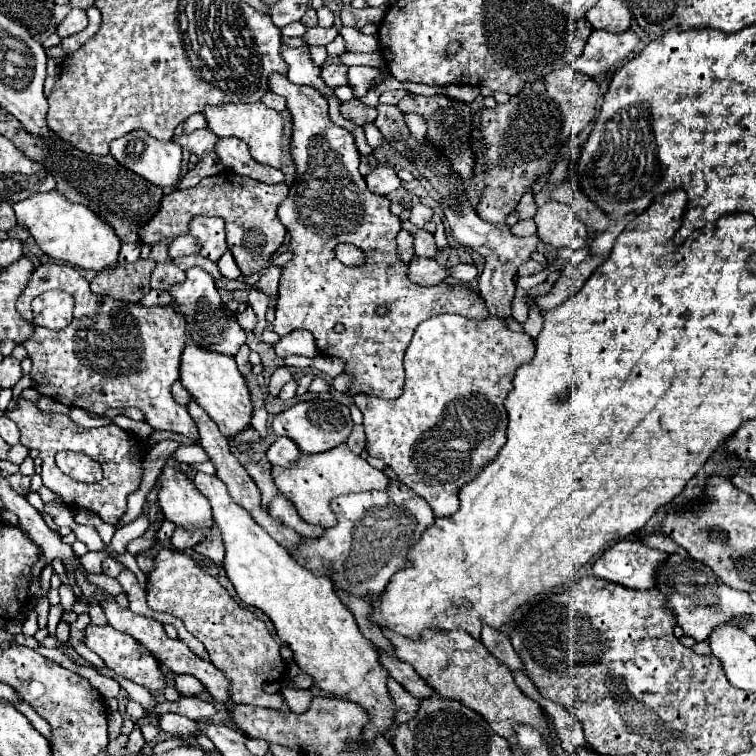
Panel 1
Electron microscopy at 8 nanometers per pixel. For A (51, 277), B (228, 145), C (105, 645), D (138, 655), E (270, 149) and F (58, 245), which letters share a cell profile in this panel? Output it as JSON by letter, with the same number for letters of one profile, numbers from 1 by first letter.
{"A":1,"B":2,"C":3,"D":3,"E":4,"F":5}

